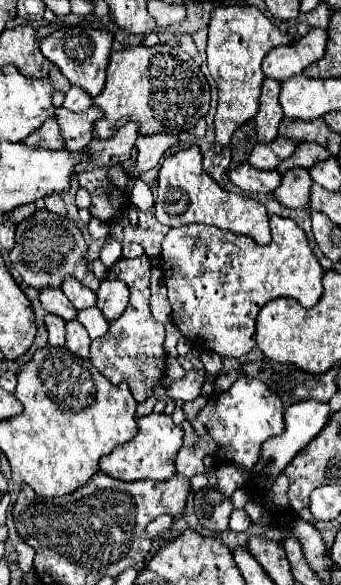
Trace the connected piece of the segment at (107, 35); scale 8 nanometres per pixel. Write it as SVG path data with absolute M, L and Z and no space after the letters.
M71 26L71 28L61 28L49 34L45 40L41 40L39 46L43 56L51 64L55 64L63 72L63 76L69 78L71 84L83 88L85 92L89 92L91 98L95 98L105 84L105 68L111 54L111 42L113 42L113 34L107 30Z

